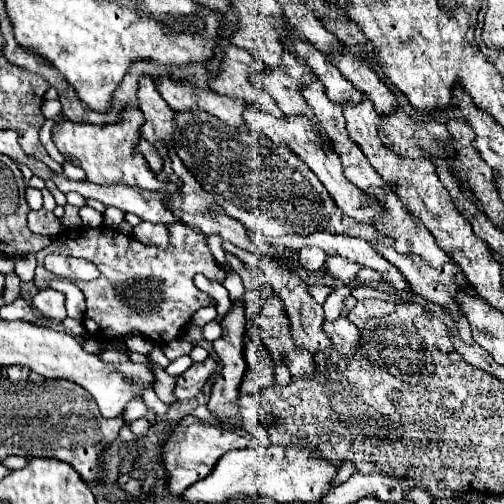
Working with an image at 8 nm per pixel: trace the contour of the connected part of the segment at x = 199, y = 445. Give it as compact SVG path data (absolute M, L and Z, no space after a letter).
M186 422L184 426L178 426L164 446L164 466L170 474L170 478L168 478L170 494L182 494L188 486L206 478L214 470L214 466L222 458L222 454L226 454L230 450L246 448L246 446L250 446L252 440L254 440L254 436L246 430L242 430L242 436L240 436L232 428L214 426L208 422L192 422L192 424Z

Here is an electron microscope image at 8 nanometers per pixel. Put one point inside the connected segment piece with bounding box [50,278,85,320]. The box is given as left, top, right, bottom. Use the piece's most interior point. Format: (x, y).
(74, 299)

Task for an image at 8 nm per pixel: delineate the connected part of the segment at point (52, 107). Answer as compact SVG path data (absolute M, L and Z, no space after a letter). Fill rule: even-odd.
M46 100L44 106L42 106L42 114L50 120L56 120L56 116L62 114L62 106L58 100Z

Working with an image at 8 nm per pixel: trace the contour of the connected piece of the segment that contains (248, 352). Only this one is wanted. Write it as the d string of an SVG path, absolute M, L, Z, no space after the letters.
M248 340L244 346L246 374L240 384L240 396L258 394L262 386L270 386L272 380L272 358L260 340Z

